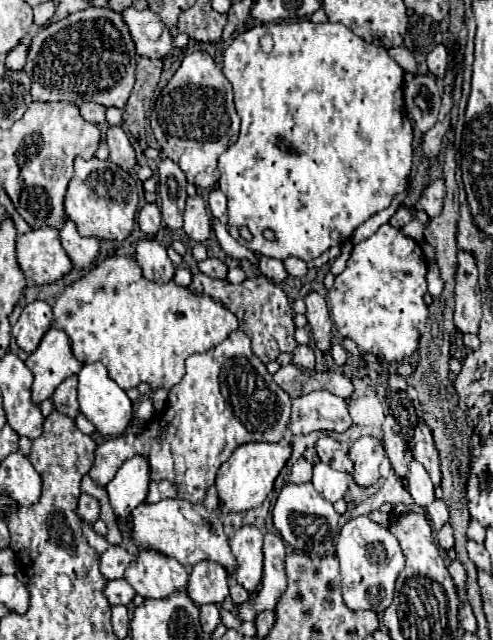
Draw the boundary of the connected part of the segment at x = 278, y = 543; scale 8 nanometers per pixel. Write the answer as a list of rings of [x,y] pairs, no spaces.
[[[266,534],[264,536],[264,574],[262,574],[264,588],[260,590],[254,602],[240,604],[238,616],[242,620],[254,620],[258,612],[274,610],[274,604],[282,594],[282,588],[286,586],[284,558],[286,558],[284,540],[278,534]]]

